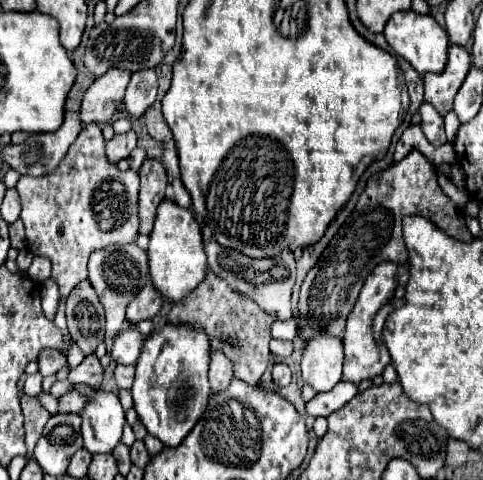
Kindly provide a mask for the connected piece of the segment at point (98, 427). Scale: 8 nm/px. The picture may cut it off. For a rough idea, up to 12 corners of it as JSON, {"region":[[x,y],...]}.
{"region":[[76,390],[90,396],[80,414],[84,448],[112,452],[126,422],[112,392]]}

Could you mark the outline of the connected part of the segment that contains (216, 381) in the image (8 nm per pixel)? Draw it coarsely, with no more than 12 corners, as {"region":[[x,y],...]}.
{"region":[[222,352],[210,356],[212,392],[222,392],[232,380],[232,364]]}

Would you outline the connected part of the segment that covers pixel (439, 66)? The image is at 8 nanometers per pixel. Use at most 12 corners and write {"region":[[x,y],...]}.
{"region":[[396,12],[384,36],[418,74],[442,72],[448,34],[432,18]]}

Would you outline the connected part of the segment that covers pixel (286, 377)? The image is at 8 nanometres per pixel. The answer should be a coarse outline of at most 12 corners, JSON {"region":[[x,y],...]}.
{"region":[[276,362],[272,368],[272,382],[288,386],[292,380],[290,366]]}

